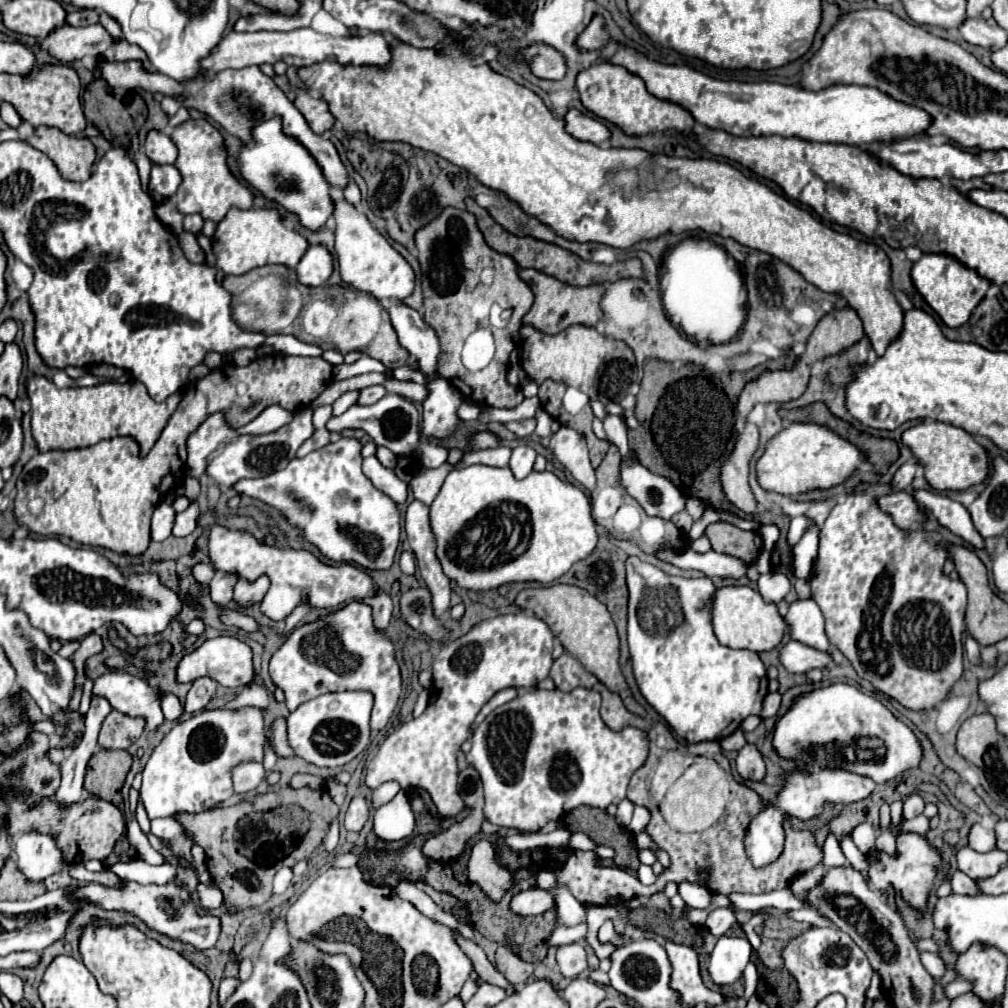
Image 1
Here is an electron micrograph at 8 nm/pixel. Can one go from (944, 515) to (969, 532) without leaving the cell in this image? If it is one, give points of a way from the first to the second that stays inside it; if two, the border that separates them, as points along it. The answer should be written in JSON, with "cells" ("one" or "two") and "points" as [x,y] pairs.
{"cells":"one","points":[[944,516]]}

